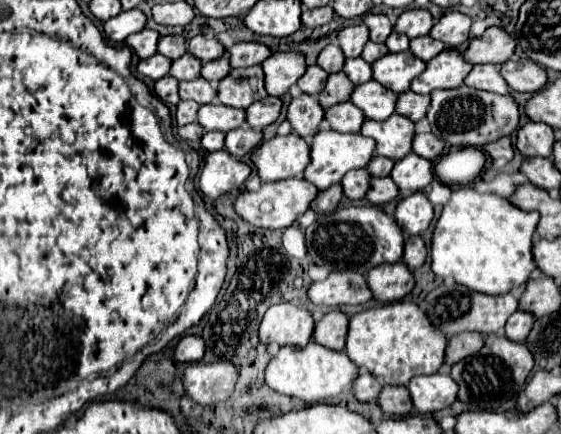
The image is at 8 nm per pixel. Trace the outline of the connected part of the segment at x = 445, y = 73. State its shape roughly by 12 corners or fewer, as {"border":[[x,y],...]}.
{"border":[[445,49],[411,81],[411,91],[455,89],[473,67]]}

